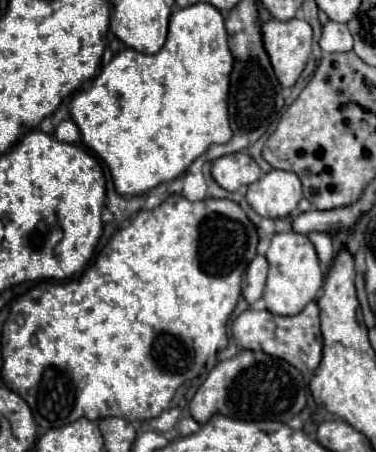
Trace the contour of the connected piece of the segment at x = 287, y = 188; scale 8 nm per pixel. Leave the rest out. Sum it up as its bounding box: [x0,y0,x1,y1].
[246,169,302,219]

